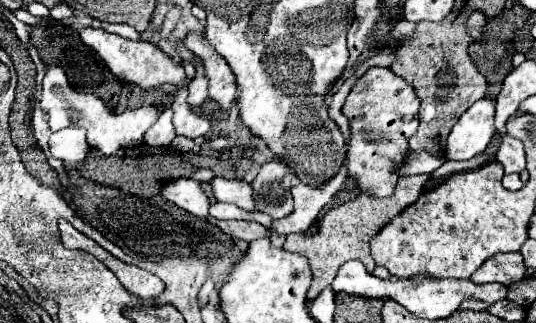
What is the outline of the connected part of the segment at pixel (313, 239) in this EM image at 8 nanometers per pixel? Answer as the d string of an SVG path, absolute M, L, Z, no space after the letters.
M478 154L472 160L446 160L436 172L432 174L418 174L418 176L402 176L400 182L396 184L396 192L394 198L386 198L384 202L376 202L372 198L366 198L366 194L360 194L358 198L354 198L352 202L346 202L342 206L336 206L332 210L326 212L326 216L320 222L320 228L316 234L308 236L308 234L290 234L286 238L284 250L288 252L296 252L300 256L306 256L310 260L310 268L312 268L312 276L314 282L308 290L308 300L314 300L324 288L328 288L338 272L338 268L348 262L348 260L360 260L368 272L374 270L374 260L370 256L370 238L374 234L378 234L394 216L402 214L402 210L406 210L410 204L414 204L422 192L422 186L428 182L428 178L442 178L442 176L450 176L456 172L464 172L464 170L474 170L484 166L486 162L494 160L494 154Z

